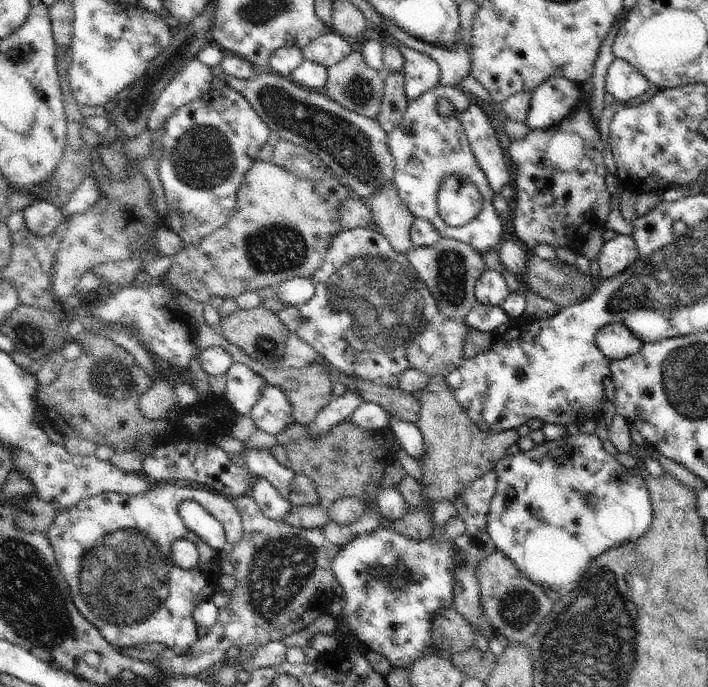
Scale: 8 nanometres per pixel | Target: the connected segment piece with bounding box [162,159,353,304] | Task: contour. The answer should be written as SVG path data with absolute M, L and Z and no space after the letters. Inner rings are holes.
M258 159L242 179L234 216L199 243L186 244L174 255L172 266L162 279L176 293L206 304L212 296L236 299L245 292L268 286L278 289L282 282L292 278L313 277L323 266L330 244L342 232L340 212L348 195L353 195L349 191L334 174L329 173L317 181L302 180L272 161Z

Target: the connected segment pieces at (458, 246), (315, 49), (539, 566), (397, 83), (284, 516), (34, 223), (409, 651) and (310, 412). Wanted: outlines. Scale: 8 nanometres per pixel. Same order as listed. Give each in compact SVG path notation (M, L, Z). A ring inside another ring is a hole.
M440 238L432 246L413 247L406 255L409 264L436 298L440 318L463 321L477 302L475 284L487 268L482 254L466 242L458 242L454 238Z
M331 30L328 34L307 44L302 49L302 56L304 56L304 60L329 67L340 62L342 58L346 58L352 51L353 46L344 40L343 36Z
M579 433L576 436L566 435L560 440L550 440L544 442L544 444L535 444L529 451L520 451L516 455L506 455L498 464L496 464L496 470L498 470L498 482L495 492L495 498L492 506L489 508L487 518L487 529L489 535L494 541L496 550L502 552L504 556L507 556L515 565L520 569L520 572L524 576L527 576L534 584L540 586L544 590L548 588L554 588L562 594L568 594L570 590L574 590L582 578L582 574L590 568L592 560L596 560L596 556L608 552L610 548L616 548L620 546L622 542L632 542L632 540L638 540L640 536L644 536L644 532L648 532L650 528L653 510L651 506L650 495L648 487L646 486L645 475L632 475L628 473L628 469L624 467L614 457L614 455L608 454L602 447L603 441L596 436L596 434L582 434Z
M394 72L387 74L383 84L382 102L375 121L388 135L400 124L407 109L409 101L404 92L404 81L403 72Z
M262 477L257 478L256 484L251 488L249 495L254 498L262 514L266 518L271 518L275 521L286 522L294 508L289 500L282 498L280 492Z
M34 200L23 211L26 228L39 236L53 234L65 218L63 209L54 202Z
M378 527L374 534L360 534L348 542L332 562L332 572L342 586L344 598L342 611L337 617L339 622L365 645L368 650L378 652L390 662L392 668L404 668L414 664L431 650L430 626L432 618L442 608L453 607L454 590L454 541L444 535L426 540L412 540L396 530Z
M320 364L266 370L263 378L282 389L291 404L293 420L304 427L310 426L334 397L330 372Z

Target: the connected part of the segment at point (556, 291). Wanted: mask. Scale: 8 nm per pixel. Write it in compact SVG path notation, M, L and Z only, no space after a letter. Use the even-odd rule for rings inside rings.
M530 255L524 274L532 292L564 308L582 302L596 287L596 280L578 273L575 265L564 265L557 257L550 262Z

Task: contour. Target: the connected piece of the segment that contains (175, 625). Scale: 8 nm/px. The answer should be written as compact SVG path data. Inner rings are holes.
M173 483L153 484L152 490L149 490L148 494L144 494L144 496L133 497L126 496L126 494L120 494L118 492L102 492L102 494L88 497L87 499L78 502L78 504L70 506L70 508L64 508L64 510L59 511L54 522L52 522L50 528L46 532L48 540L50 540L50 544L52 544L55 559L58 561L58 566L60 566L60 572L62 572L62 576L66 578L66 582L71 590L71 597L74 602L74 606L76 606L80 611L80 614L82 614L86 620L89 620L98 629L102 638L107 640L108 644L111 644L117 649L125 647L131 648L140 644L162 643L169 649L171 655L180 656L180 654L190 652L190 648L192 648L194 644L196 644L196 641L201 637L201 634L198 632L198 624L196 624L196 621L192 618L192 614L200 602L210 600L214 592L216 592L216 589L220 587L220 552L208 546L208 542L206 542L206 540L200 540L200 538L198 538L196 534L194 534L194 532L192 532L184 522L182 522L182 518L180 518L180 514L178 514L178 508L182 502L188 500L198 502L198 504L200 504L200 506L202 506L210 516L214 516L214 518L216 518L216 522L220 522L220 524L222 524L228 545L238 544L238 542L240 542L240 539L243 536L242 517L238 510L236 510L236 506L234 506L232 498L220 493L216 494L216 491L193 488L192 486L180 487ZM178 539L189 540L198 549L199 559L194 568L182 570L182 568L174 566L170 548L172 548L172 543Z

